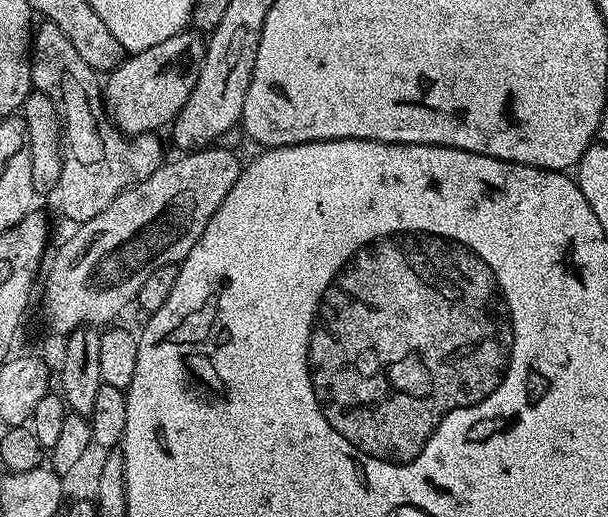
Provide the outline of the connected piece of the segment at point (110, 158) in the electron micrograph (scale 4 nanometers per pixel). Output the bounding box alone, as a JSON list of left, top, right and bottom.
[31,22,166,225]

